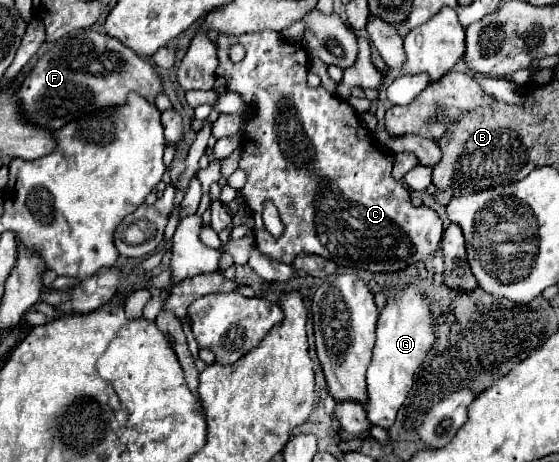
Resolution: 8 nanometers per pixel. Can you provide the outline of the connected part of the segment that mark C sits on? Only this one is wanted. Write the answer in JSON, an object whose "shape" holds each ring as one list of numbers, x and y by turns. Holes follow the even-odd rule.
{"shape":[[270,30,242,36,218,36,216,46,220,60,216,74,226,76,228,90,242,94,242,98,254,106,252,120,242,138,244,154,240,168,248,176,242,196,254,212,254,240,258,252,286,264,290,264,296,254,316,254,336,262,340,268,396,272,438,250,444,232,438,214,426,206,412,206,410,192,402,182,394,182,390,176,394,158,386,156,374,142,370,130,358,124,358,114,348,102,334,98,324,86,312,88,306,84,308,54,302,46,288,44,280,38,280,32],[234,44,242,44,246,50,240,62,228,60,228,52],[264,200,272,200,280,212,284,234,278,238,262,224]]}

